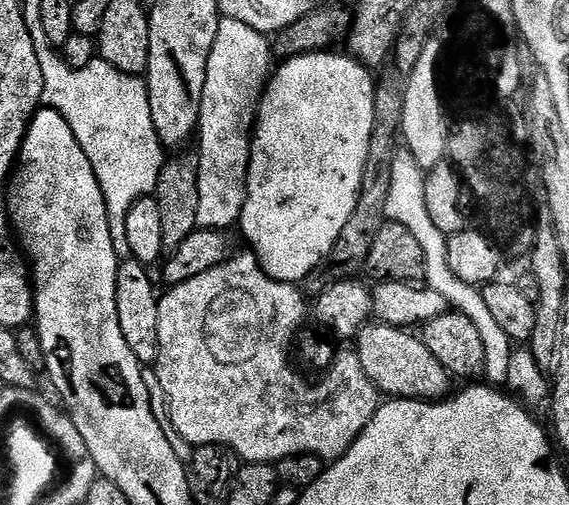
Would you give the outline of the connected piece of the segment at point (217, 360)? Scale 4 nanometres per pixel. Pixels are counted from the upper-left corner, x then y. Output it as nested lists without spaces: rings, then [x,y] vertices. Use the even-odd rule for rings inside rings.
[[[244,251],[238,255],[230,256],[219,267],[211,267],[211,271],[203,271],[203,275],[195,275],[195,279],[187,279],[187,283],[179,283],[168,290],[169,294],[159,300],[159,355],[155,372],[157,372],[156,388],[163,391],[165,402],[171,411],[171,423],[175,423],[175,431],[187,439],[194,447],[200,445],[217,444],[229,448],[237,453],[242,462],[251,465],[273,465],[291,455],[310,453],[320,457],[326,463],[332,463],[359,439],[359,435],[367,427],[367,423],[379,408],[379,391],[367,379],[367,371],[363,371],[363,363],[359,363],[359,355],[355,351],[349,353],[338,352],[328,367],[326,376],[318,385],[308,385],[295,370],[289,366],[289,345],[298,336],[297,328],[305,321],[305,297],[300,293],[296,284],[288,281],[276,281],[271,275],[263,271],[257,262],[257,257],[251,251]]]

